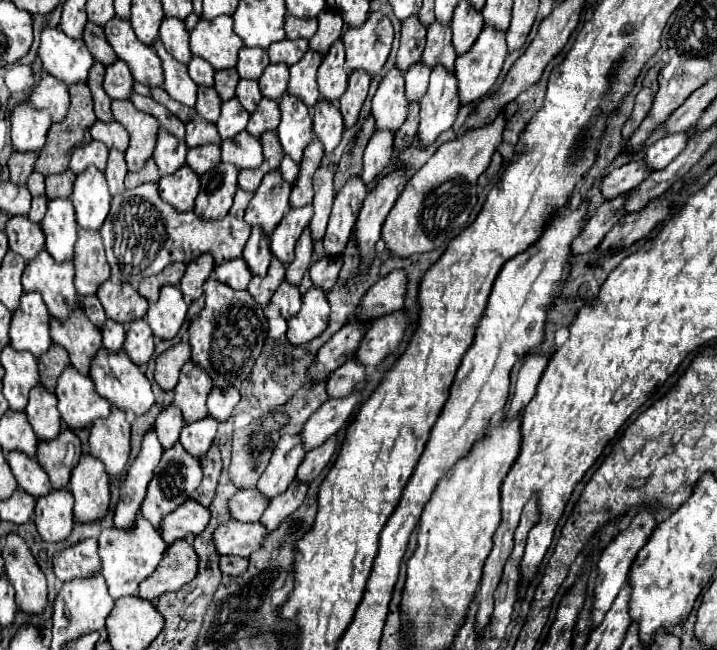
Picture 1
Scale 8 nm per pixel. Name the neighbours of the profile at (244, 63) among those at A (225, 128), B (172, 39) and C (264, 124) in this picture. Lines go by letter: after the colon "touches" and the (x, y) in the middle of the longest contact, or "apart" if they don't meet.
A: apart
B: apart
C: apart

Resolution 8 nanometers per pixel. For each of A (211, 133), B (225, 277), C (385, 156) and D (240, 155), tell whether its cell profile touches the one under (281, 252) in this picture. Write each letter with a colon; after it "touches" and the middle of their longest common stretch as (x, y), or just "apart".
A: apart
B: apart
C: apart
D: apart

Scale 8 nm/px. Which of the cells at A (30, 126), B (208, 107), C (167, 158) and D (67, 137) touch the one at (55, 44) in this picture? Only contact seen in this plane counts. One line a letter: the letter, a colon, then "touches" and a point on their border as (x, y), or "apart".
A: apart
B: apart
C: apart
D: touches (76, 82)

